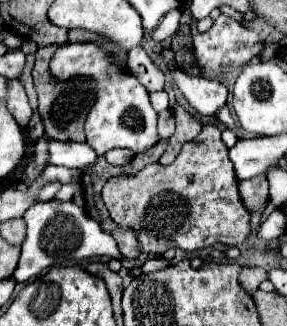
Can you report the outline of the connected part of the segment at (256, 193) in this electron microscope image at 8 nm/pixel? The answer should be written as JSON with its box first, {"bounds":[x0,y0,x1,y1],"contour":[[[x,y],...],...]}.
{"bounds":[238,176,268,212],"contour":[[[254,176],[250,180],[240,180],[238,182],[240,196],[244,200],[244,206],[250,212],[258,212],[264,208],[264,202],[268,198],[268,180],[266,176]]]}

